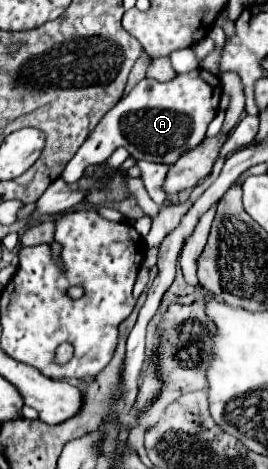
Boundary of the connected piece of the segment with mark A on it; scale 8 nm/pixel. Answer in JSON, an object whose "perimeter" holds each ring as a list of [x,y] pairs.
{"perimeter":[[[205,70],[177,74],[169,82],[157,82],[151,78],[141,80],[103,116],[103,120],[61,172],[61,180],[67,184],[77,182],[87,166],[105,162],[121,146],[127,148],[135,160],[143,158],[167,166],[175,164],[181,154],[203,142],[207,126],[219,110],[222,93],[219,78]]]}

